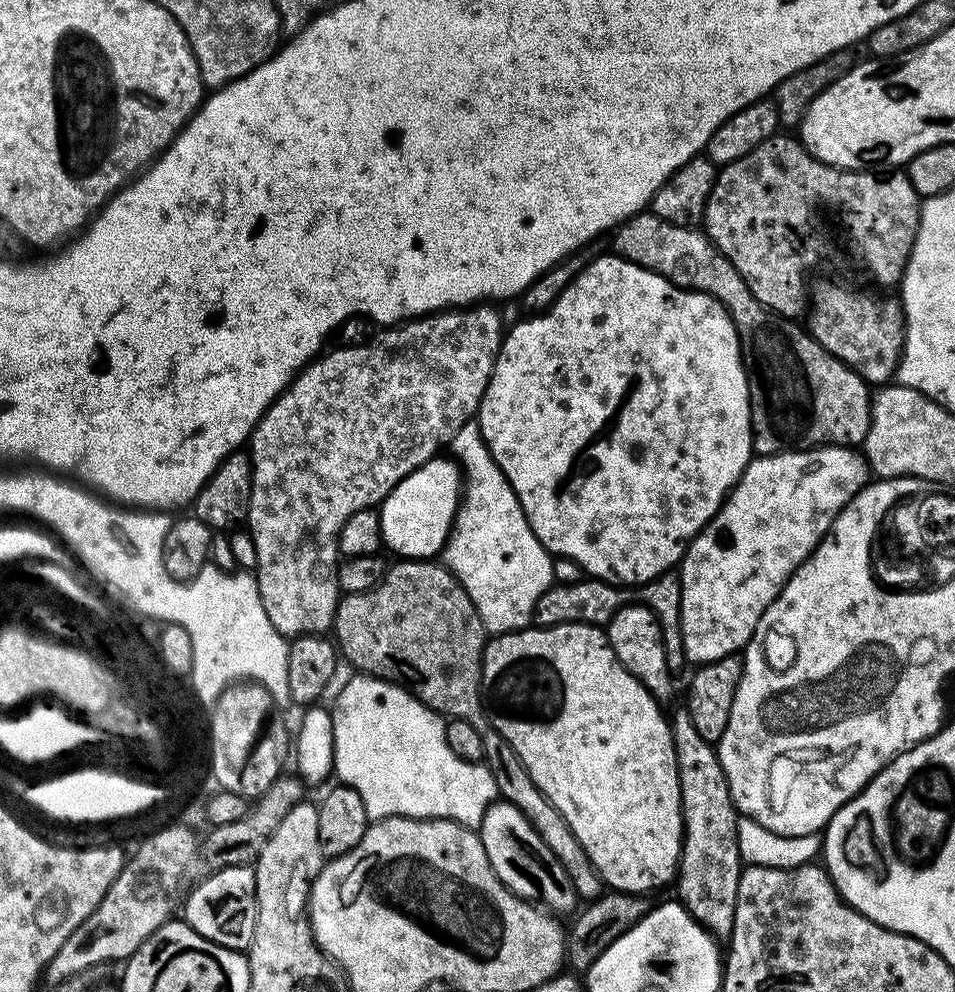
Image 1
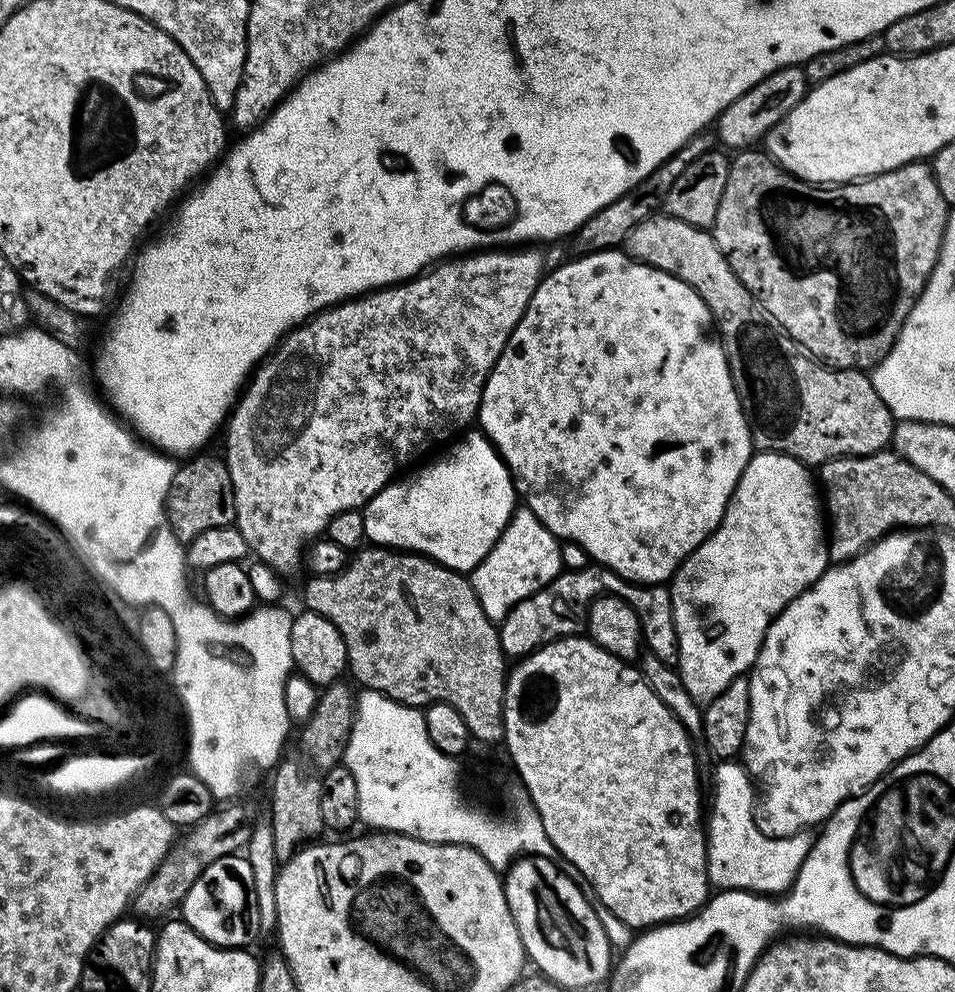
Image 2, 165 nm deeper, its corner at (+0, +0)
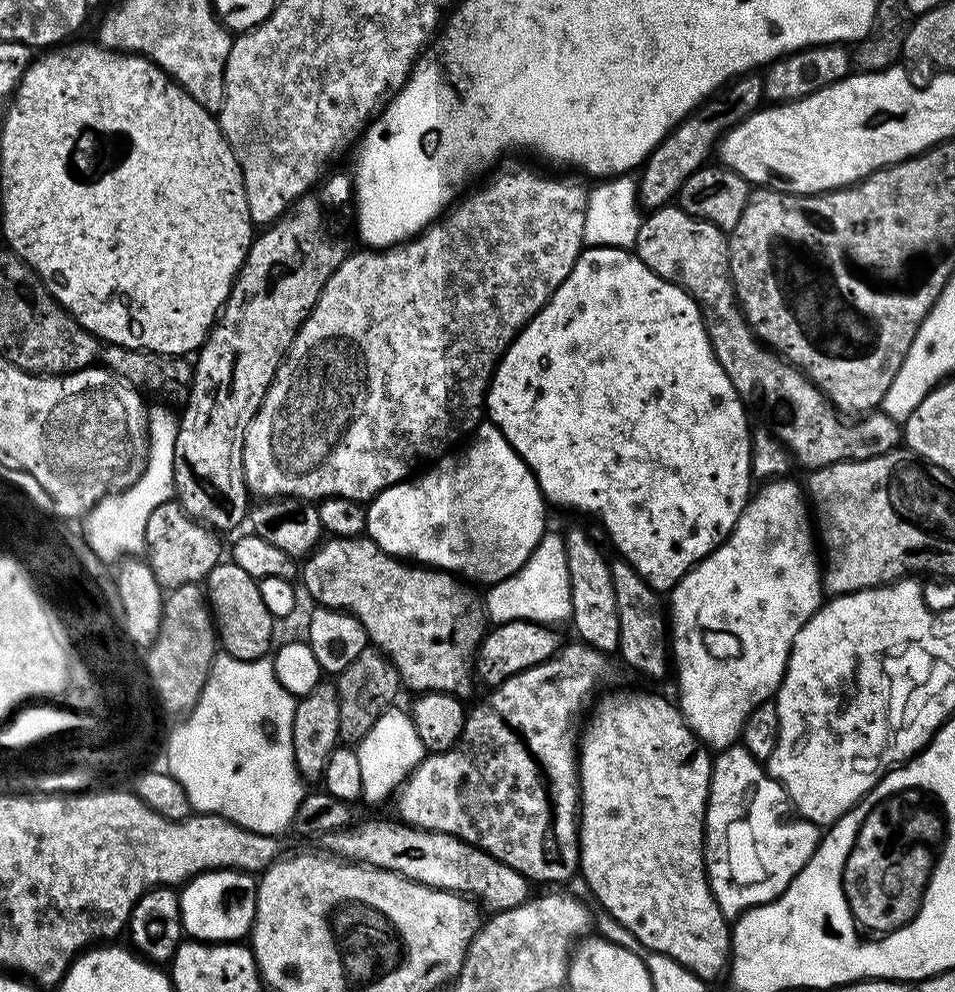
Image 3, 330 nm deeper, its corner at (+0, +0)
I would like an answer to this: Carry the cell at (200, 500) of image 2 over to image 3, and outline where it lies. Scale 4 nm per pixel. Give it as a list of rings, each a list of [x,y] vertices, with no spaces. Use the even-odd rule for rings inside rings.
[[[161,502],[146,519],[145,544],[146,562],[152,567],[154,578],[165,589],[171,590],[183,584],[200,584],[210,574],[210,570],[222,560],[220,555],[220,540],[211,527],[205,526],[201,521],[189,516],[179,503]]]

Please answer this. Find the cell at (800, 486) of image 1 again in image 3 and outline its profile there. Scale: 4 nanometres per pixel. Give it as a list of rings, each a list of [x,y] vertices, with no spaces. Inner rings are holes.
[[[773,478],[761,483],[742,510],[732,533],[726,539],[720,541],[712,549],[710,555],[703,556],[682,579],[677,580],[676,585],[673,586],[670,595],[667,597],[669,600],[666,600],[666,608],[670,613],[670,656],[674,661],[676,684],[680,687],[678,707],[685,722],[692,728],[692,733],[697,740],[700,741],[701,745],[712,750],[731,748],[733,744],[737,743],[740,740],[740,731],[744,728],[746,718],[758,705],[773,699],[776,689],[780,686],[780,680],[784,676],[784,670],[788,665],[788,655],[798,630],[816,613],[816,609],[822,603],[822,560],[817,549],[816,552],[812,549],[814,528],[810,523],[810,508],[806,503],[806,496],[801,485],[799,488],[798,485],[786,481],[787,479],[784,478]]]

